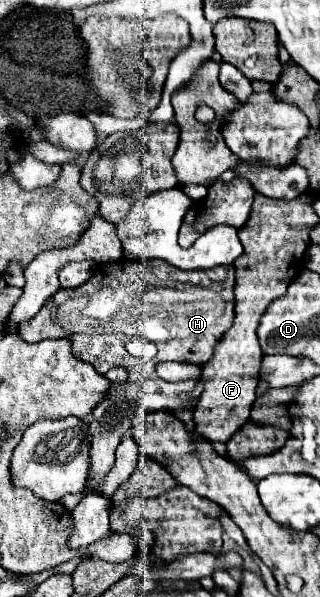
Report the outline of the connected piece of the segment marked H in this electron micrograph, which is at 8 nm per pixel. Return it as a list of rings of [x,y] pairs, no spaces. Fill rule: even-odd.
[[[120,259],[114,265],[94,265],[92,277],[76,287],[76,289],[58,289],[26,323],[20,323],[18,335],[28,341],[44,341],[44,339],[68,339],[72,343],[72,353],[76,359],[90,363],[100,375],[110,371],[116,365],[126,369],[134,369],[134,357],[126,351],[126,341],[146,337],[158,347],[156,359],[152,359],[152,367],[158,361],[180,361],[204,365],[214,355],[216,343],[226,335],[226,331],[234,323],[234,285],[236,285],[236,267],[222,265],[212,269],[196,269],[182,271],[170,265],[164,259],[148,259],[148,261],[128,261]]]

